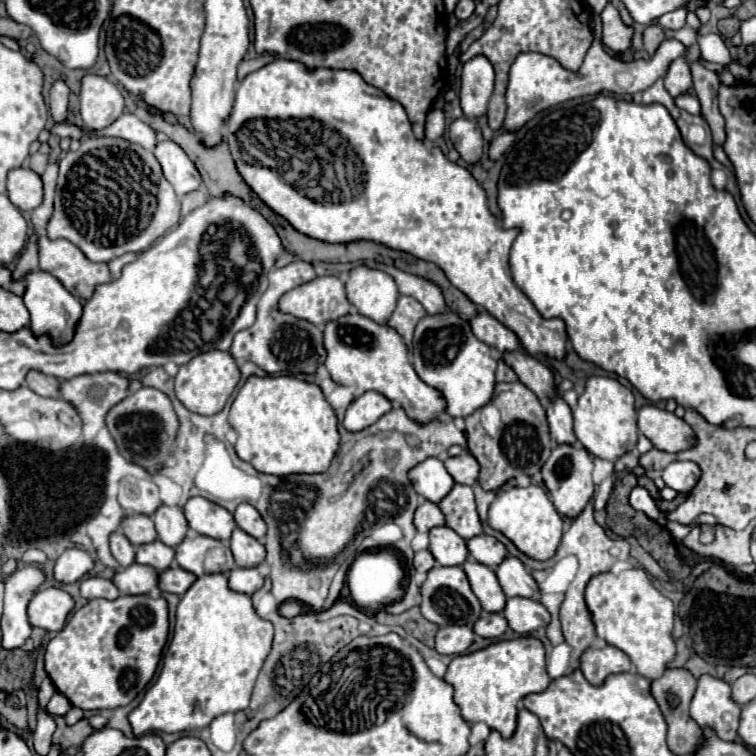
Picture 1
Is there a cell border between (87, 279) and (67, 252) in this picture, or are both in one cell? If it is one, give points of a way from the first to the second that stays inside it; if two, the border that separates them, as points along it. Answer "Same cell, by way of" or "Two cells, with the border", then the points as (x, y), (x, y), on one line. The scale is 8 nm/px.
Same cell, by way of (76, 263)

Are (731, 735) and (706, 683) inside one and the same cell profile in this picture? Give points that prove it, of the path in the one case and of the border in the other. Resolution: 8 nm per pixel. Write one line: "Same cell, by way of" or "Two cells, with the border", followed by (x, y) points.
Same cell, by way of (727, 735), (719, 722), (719, 712)

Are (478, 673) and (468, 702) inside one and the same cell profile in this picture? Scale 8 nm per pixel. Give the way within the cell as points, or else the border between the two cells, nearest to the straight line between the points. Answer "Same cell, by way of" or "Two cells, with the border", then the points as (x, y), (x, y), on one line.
Same cell, by way of (467, 686)

